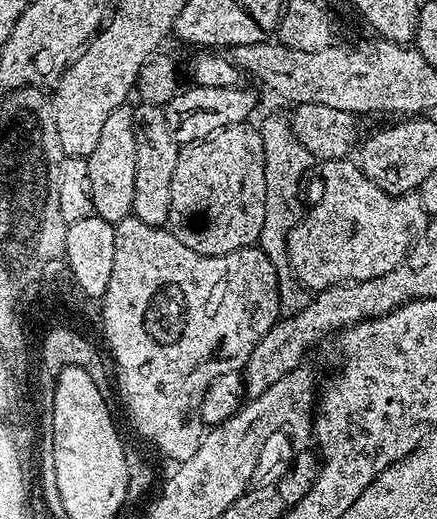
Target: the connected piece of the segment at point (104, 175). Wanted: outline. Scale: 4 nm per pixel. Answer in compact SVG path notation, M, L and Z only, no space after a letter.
M129 103L116 106L116 110L108 114L96 150L92 150L85 161L94 215L104 218L104 222L109 224L119 224L133 213L132 194L136 194L136 132L134 108Z

